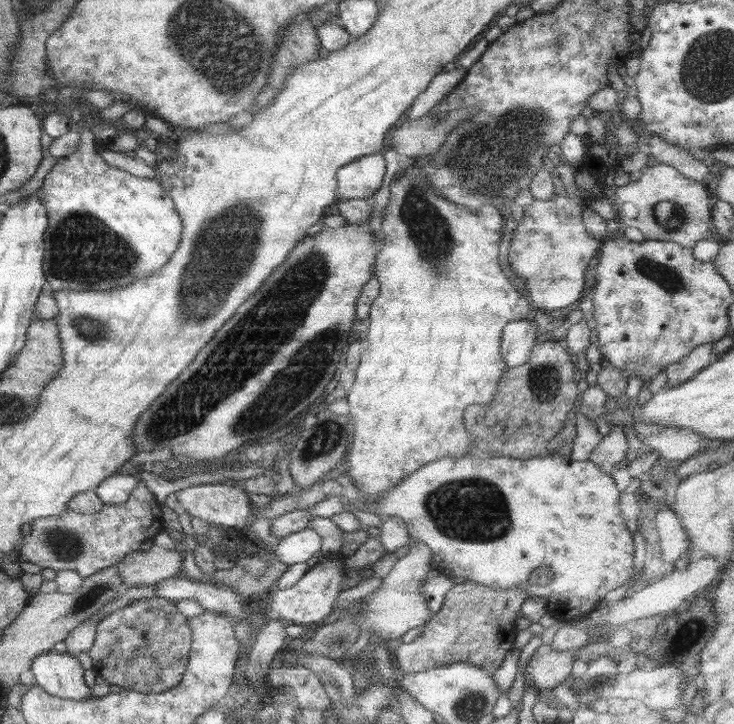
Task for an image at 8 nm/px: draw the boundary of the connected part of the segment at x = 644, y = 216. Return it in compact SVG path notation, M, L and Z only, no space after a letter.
M650 163L649 168L643 169L643 174L638 182L630 182L626 186L614 188L614 206L616 219L622 227L637 228L646 239L663 240L678 243L683 247L693 248L701 240L710 238L709 230L712 228L710 191L701 182L685 178L672 166Z

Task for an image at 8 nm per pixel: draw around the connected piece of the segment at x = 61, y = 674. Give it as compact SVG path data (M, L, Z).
M54 650L40 654L33 661L31 670L36 679L36 685L40 685L50 695L78 700L79 702L83 702L91 697L91 688L86 686L84 671L74 655L60 654Z

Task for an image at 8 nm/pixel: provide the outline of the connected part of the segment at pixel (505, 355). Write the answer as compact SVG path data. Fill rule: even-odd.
M527 319L509 322L502 331L500 356L502 362L510 367L522 366L528 361L530 351L536 344L538 326Z

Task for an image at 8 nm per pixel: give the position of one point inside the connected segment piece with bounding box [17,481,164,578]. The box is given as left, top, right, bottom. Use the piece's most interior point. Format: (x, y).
(86, 543)

